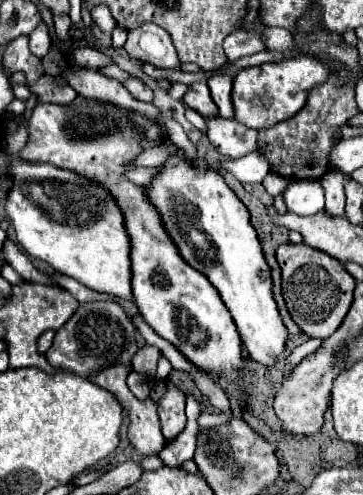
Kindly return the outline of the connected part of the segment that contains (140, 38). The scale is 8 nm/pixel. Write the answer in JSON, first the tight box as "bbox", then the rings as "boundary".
{"bbox":[125,24,177,68],"boundary":[[[141,24],[127,32],[125,52],[133,60],[153,64],[157,68],[177,68],[177,52],[171,44],[169,34],[157,24]]]}

